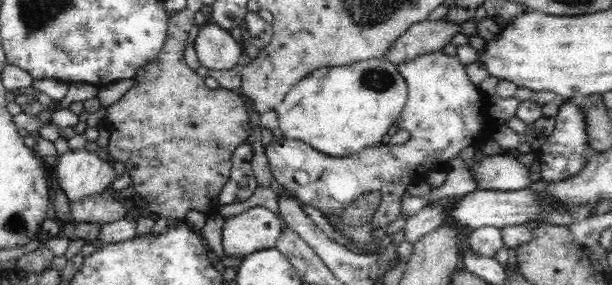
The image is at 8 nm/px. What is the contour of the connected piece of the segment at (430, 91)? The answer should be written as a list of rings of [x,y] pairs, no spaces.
[[[441,51],[417,57],[401,67],[399,75],[407,83],[407,103],[399,117],[403,129],[409,131],[409,139],[403,145],[383,143],[351,157],[327,157],[307,143],[287,141],[283,137],[273,139],[267,147],[269,165],[279,185],[295,193],[307,207],[313,207],[325,215],[329,225],[341,233],[343,213],[365,193],[381,191],[381,207],[373,213],[371,223],[375,229],[385,229],[399,217],[401,195],[409,185],[419,183],[431,169],[441,163],[449,163],[459,157],[463,149],[485,143],[491,137],[489,131],[489,97],[469,81],[465,67],[455,57],[445,57]]]

